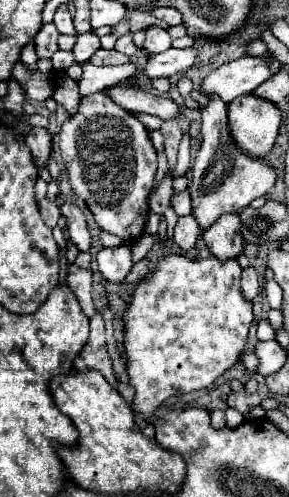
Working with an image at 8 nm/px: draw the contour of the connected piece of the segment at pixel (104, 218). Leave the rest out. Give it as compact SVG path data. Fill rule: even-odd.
M104 90L86 96L80 100L76 116L62 124L60 154L76 198L86 202L98 226L126 242L136 242L144 232L148 196L156 174L156 150L142 122L116 108Z

